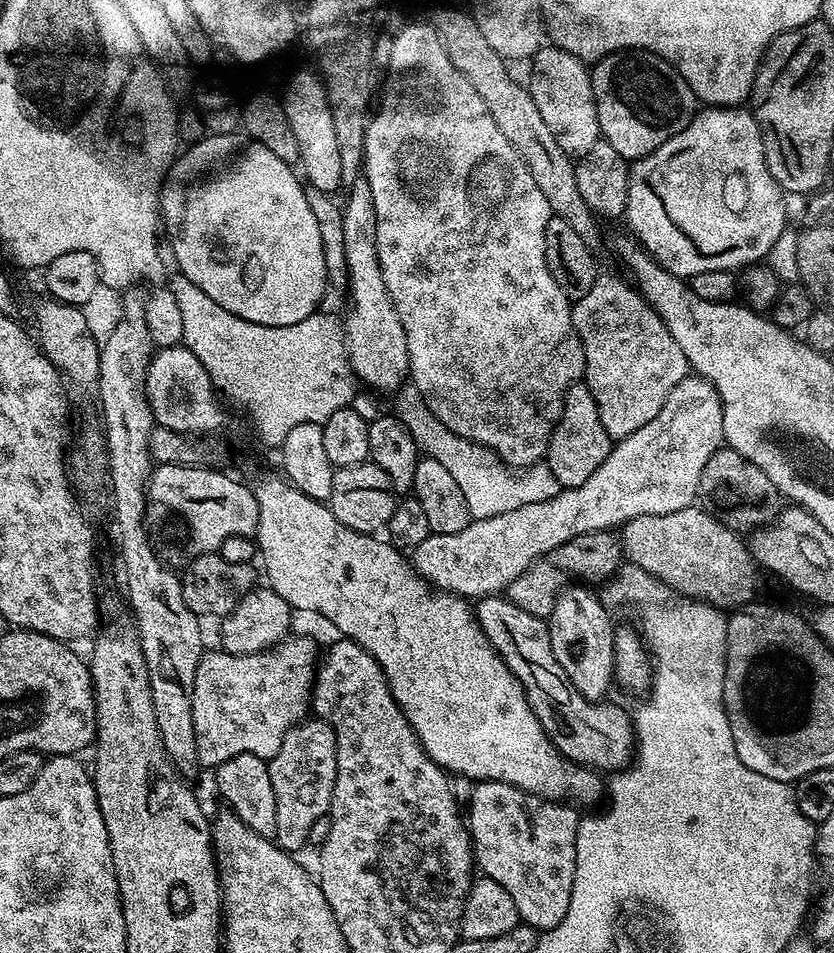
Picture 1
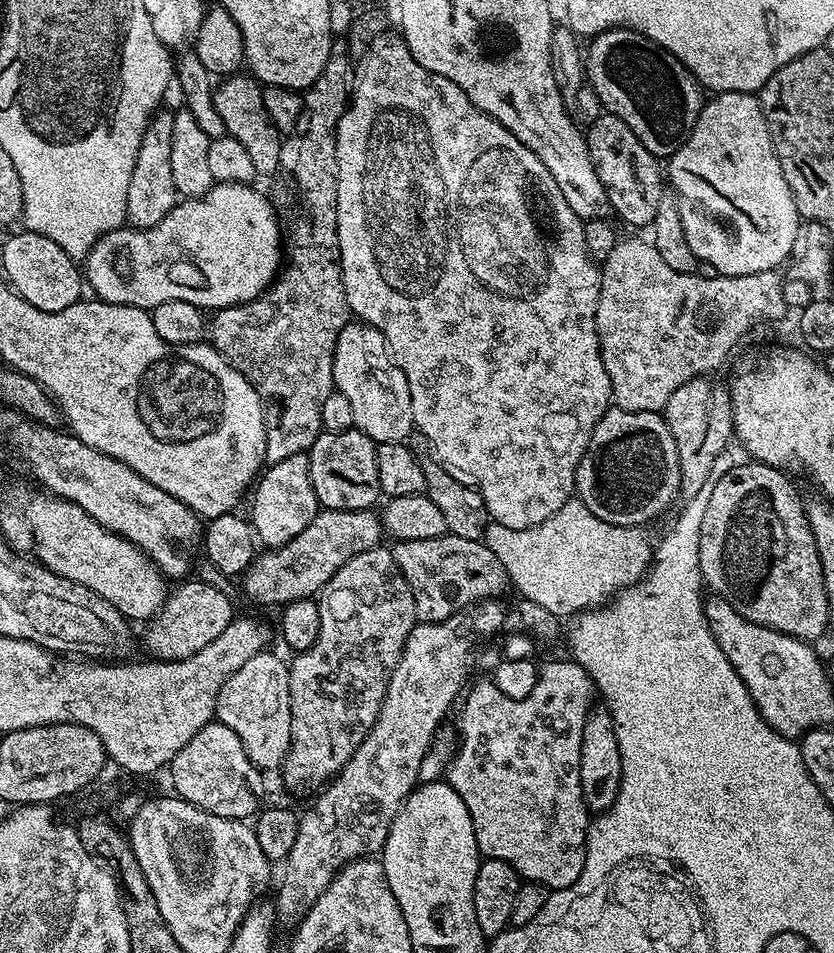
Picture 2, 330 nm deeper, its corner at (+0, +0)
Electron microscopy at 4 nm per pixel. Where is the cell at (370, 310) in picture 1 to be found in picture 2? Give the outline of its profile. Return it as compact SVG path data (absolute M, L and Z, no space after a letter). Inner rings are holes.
M349 322L338 334L334 350L334 388L346 394L354 410L358 431L377 444L407 441L414 431L410 410L410 386L406 374L392 359L386 338L378 329L363 322Z

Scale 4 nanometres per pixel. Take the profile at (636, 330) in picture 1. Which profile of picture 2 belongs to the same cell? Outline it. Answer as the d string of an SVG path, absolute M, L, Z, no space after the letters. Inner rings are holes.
M632 234L629 240L624 238L617 239L614 250L610 250L610 258L606 258L602 262L600 277L602 278L602 290L598 298L598 306L596 307L596 333L600 339L600 353L602 354L602 362L606 366L606 374L610 374L610 382L612 383L612 404L622 410L630 410L631 412L658 412L663 413L666 402L670 402L670 394L674 394L674 390L678 390L678 386L682 386L686 382L690 382L699 376L708 376L715 368L720 368L724 364L724 359L732 352L732 347L755 326L759 320L780 320L784 315L789 315L790 309L786 306L786 302L782 298L782 286L784 280L781 273L776 270L762 270L758 274L750 274L749 276L722 276L719 274L707 274L708 276L700 276L696 272L690 274L678 274L678 270L666 266L666 262L662 262L662 257L658 254L658 250L647 239L639 240L639 235Z

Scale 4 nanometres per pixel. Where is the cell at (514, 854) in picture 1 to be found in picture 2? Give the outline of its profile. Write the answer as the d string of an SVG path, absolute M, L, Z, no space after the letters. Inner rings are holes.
M571 658L556 660L553 664L541 663L539 669L534 690L521 700L502 694L492 682L482 685L480 692L469 691L463 697L460 749L448 768L446 783L458 792L458 798L462 798L466 810L470 810L481 857L506 862L519 874L521 881L555 890L578 882L584 865L584 841L590 813L582 798L580 751L582 726L586 726L588 713L594 707L594 685L590 674Z

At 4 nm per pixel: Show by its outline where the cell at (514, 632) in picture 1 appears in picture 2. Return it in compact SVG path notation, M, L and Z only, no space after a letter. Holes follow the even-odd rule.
M445 534L438 538L426 538L425 540L401 540L395 545L396 565L406 578L410 590L414 594L414 606L416 607L417 621L425 624L433 624L439 620L450 618L463 608L470 608L479 604L481 600L490 600L503 597L504 591L509 591L508 575L494 558L494 554L480 540L470 538L458 538L451 534Z

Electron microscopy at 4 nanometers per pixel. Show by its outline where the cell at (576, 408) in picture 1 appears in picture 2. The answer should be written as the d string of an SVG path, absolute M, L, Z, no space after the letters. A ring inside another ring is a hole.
M609 406L602 414L598 426L594 426L594 434L590 434L582 462L578 462L575 495L590 510L590 514L598 514L602 522L623 528L648 526L655 516L662 515L680 496L678 446L674 446L674 438L663 415L658 412L631 412Z

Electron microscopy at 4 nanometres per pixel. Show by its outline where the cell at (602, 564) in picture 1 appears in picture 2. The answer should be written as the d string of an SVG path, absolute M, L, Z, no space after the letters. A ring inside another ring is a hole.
M699 376L674 390L670 394L670 402L666 402L663 418L670 434L674 438L674 446L678 446L678 462L680 463L680 496L684 500L694 498L717 460L718 454L727 448L733 439L732 430L732 394L718 381L708 376Z

